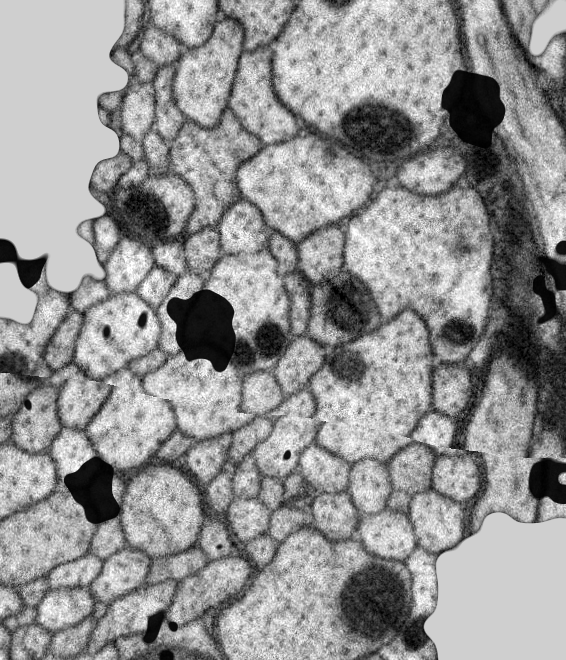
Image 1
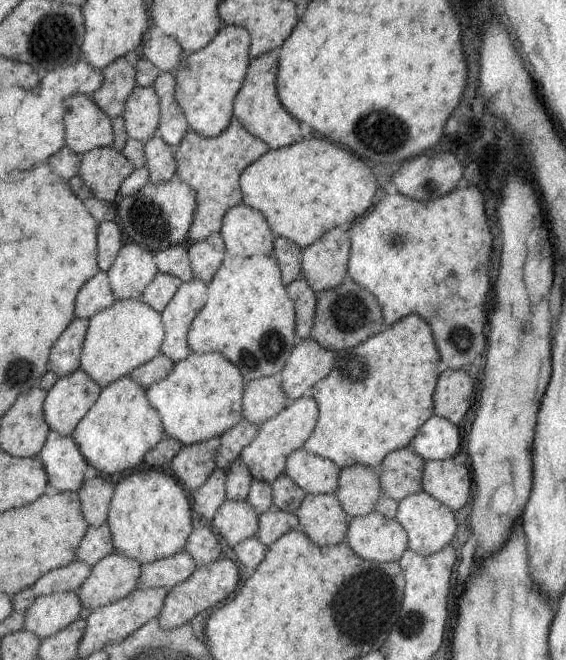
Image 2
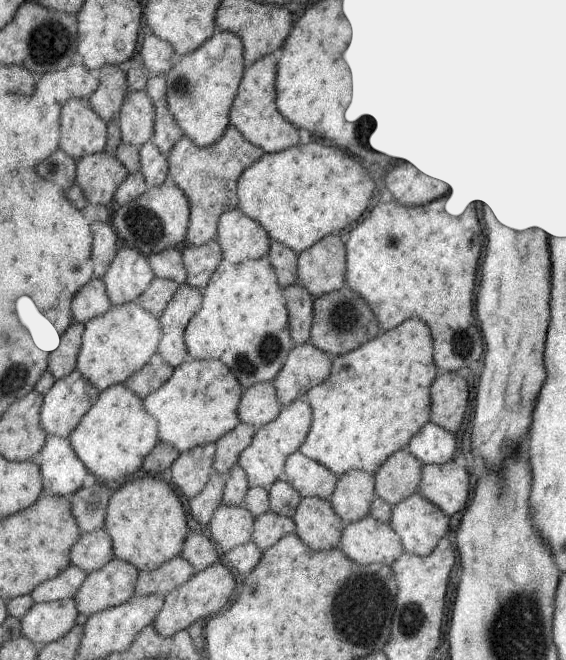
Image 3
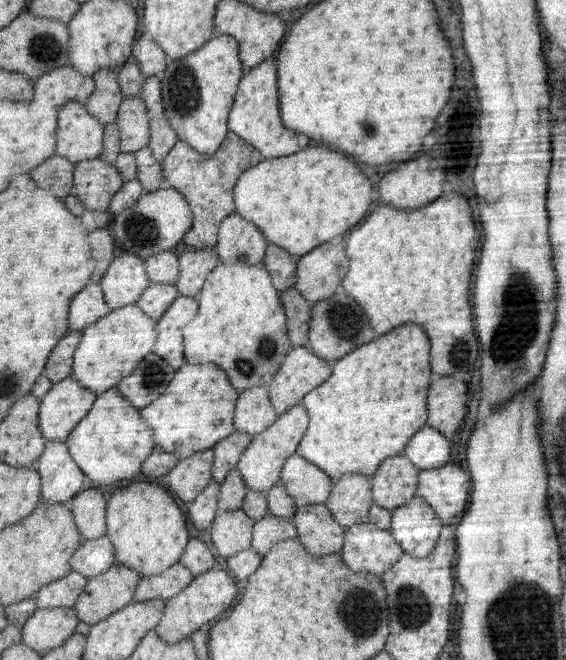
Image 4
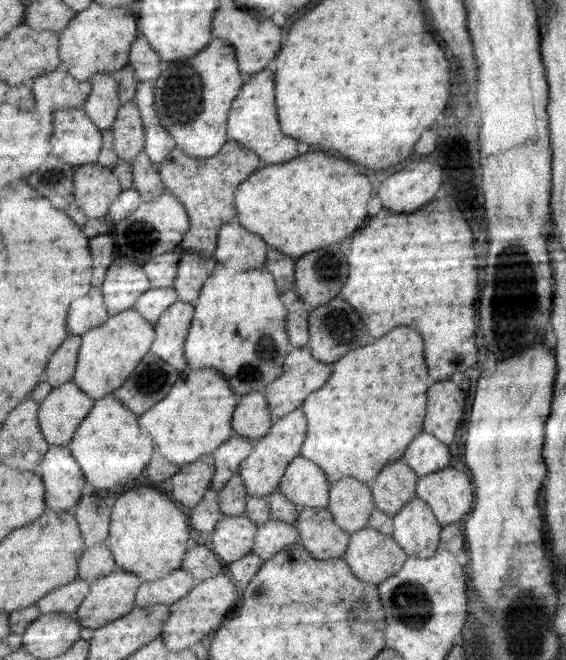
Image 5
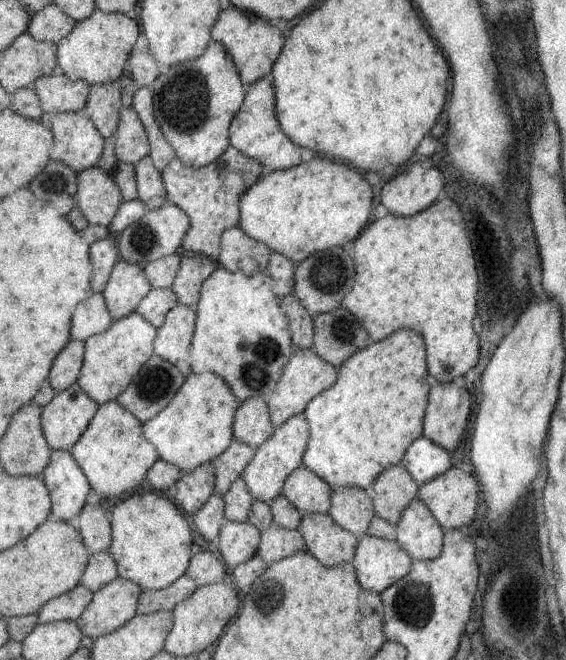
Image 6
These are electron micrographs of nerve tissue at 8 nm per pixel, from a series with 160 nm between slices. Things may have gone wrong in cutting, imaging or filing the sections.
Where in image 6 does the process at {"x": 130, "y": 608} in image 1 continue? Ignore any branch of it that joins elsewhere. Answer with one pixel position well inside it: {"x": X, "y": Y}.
{"x": 143, "y": 637}

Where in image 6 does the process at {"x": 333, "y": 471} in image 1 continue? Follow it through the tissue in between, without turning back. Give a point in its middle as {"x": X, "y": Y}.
{"x": 310, "y": 495}

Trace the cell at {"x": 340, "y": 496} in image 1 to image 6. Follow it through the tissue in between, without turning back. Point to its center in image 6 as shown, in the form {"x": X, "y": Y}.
{"x": 330, "y": 545}

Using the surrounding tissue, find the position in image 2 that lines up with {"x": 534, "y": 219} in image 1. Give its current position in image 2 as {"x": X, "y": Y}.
{"x": 542, "y": 220}

